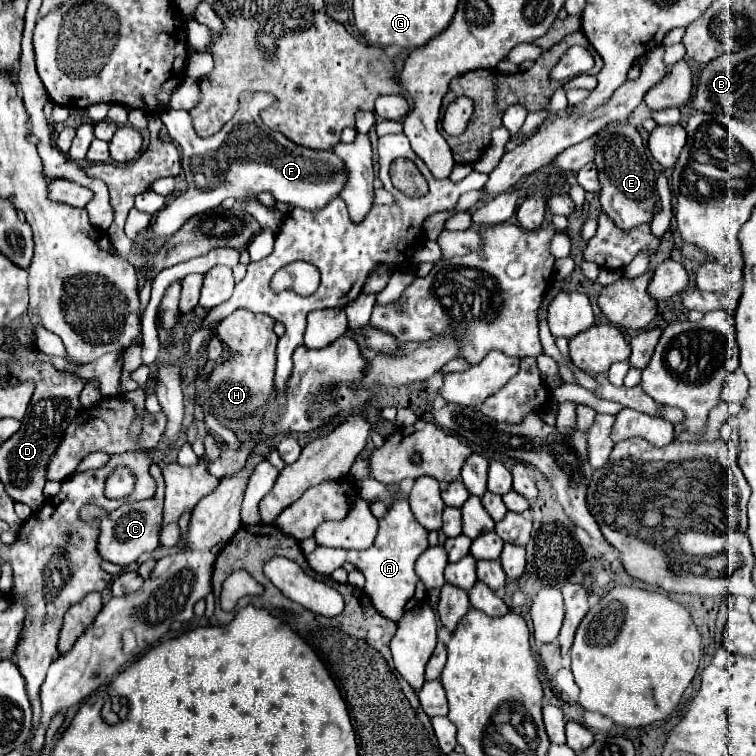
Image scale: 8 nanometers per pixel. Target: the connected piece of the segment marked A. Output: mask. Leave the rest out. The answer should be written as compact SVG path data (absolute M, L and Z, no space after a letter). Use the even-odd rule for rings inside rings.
M399 498L389 506L385 518L379 520L379 534L371 548L367 550L339 550L339 548L321 548L317 546L315 552L309 554L309 566L317 574L331 574L337 570L345 560L355 564L367 578L367 594L373 600L373 606L385 618L397 622L409 608L413 598L419 598L417 584L419 578L415 574L415 560L427 548L427 530L415 520L409 502Z

